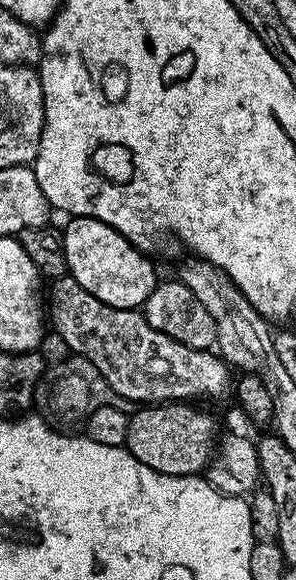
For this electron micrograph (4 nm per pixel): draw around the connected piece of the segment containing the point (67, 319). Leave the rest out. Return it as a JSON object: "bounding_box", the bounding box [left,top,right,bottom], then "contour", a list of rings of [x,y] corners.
{"bounding_box":[48,274,231,404],"contour":[[[69,274],[55,279],[48,294],[48,318],[61,340],[77,357],[87,358],[98,370],[99,377],[109,386],[108,390],[132,404],[162,404],[171,401],[192,400],[194,396],[220,396],[231,389],[231,367],[221,355],[212,350],[188,348],[164,332],[159,332],[148,320],[143,311],[112,308],[92,296],[87,289]]]}

